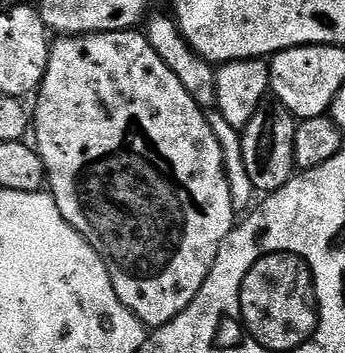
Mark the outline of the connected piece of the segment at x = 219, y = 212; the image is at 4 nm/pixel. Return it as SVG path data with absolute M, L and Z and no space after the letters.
M142 30L110 31L109 33L93 33L92 35L64 35L51 43L51 54L47 57L47 72L39 84L35 111L33 107L34 146L47 170L50 194L54 195L61 213L69 225L88 239L95 250L103 256L111 268L113 287L117 289L117 297L136 317L143 322L144 327L154 329L163 327L173 317L185 309L201 293L201 285L209 277L213 265L217 261L217 253L221 245L235 228L237 212L233 205L233 193L227 180L227 166L223 160L223 147L219 138L213 133L211 120L205 114L204 108L181 85L177 73L161 61L157 49L147 40Z

